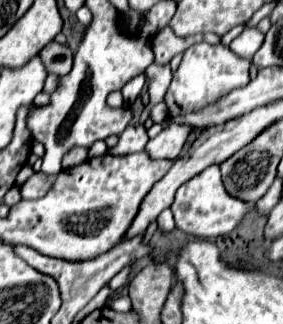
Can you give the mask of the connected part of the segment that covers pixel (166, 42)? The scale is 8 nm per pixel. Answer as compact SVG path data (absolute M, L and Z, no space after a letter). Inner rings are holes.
M163 28L161 32L155 34L155 38L151 40L151 48L155 54L155 64L165 66L173 60L175 54L185 52L189 46L199 44L199 42L209 42L209 44L217 44L221 38L215 34L195 34L195 36L187 36L187 38L179 38L173 34L171 28Z

